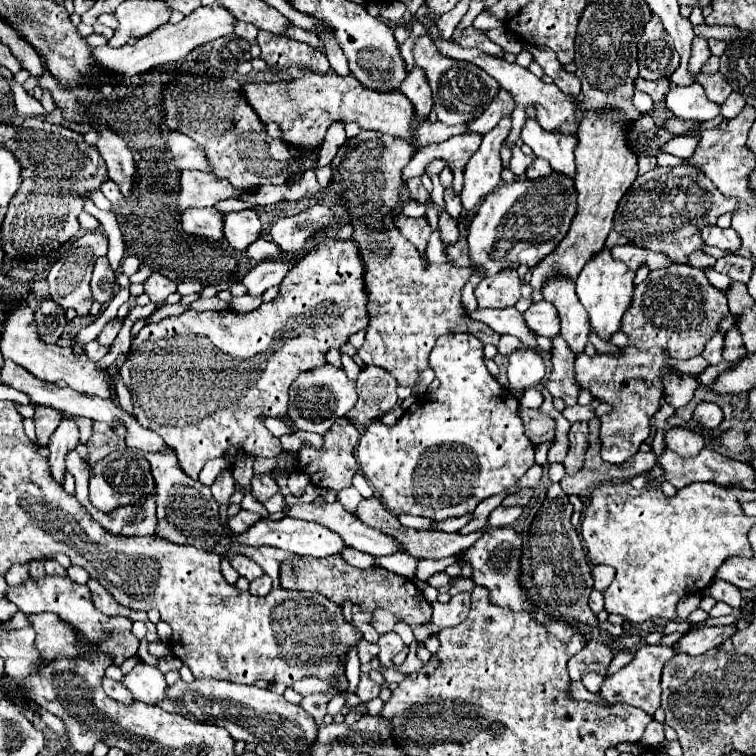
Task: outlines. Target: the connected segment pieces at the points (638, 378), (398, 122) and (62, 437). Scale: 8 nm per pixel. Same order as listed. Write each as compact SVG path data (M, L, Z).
M672 264L670 268L650 272L642 284L634 286L632 302L628 312L624 312L620 328L630 342L620 348L620 358L614 358L612 354L576 356L576 386L612 406L612 412L600 416L602 458L606 462L626 462L650 436L648 418L660 408L660 398L664 396L664 374L674 370L666 362L666 354L674 360L686 360L702 354L708 336L716 332L716 322L720 322L726 314L726 296L706 280L700 268Z
M308 72L304 76L298 76L294 80L278 80L278 82L254 82L244 84L244 98L256 111L263 124L276 123L282 126L284 134L282 138L288 140L294 146L302 146L306 150L312 150L322 144L322 138L328 130L328 126L336 120L342 122L356 122L362 130L376 130L386 132L392 136L408 138L410 144L416 144L418 148L432 144L432 142L444 142L452 138L454 134L468 132L468 126L446 126L440 122L426 120L418 130L418 138L412 140L412 104L408 98L404 98L402 92L378 92L362 86L354 76L342 78L334 72L328 74L316 74Z
M62 418L62 422L58 424L58 428L54 430L50 442L48 442L48 462L52 468L52 476L56 476L56 480L62 482L64 478L64 458L68 454L68 450L74 450L78 446L78 426L72 418Z

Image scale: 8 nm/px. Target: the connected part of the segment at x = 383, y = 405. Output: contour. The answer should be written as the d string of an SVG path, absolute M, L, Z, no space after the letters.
M366 366L358 380L358 402L348 412L348 418L356 426L368 426L374 420L380 420L382 414L390 412L398 404L396 380L392 374L376 366Z

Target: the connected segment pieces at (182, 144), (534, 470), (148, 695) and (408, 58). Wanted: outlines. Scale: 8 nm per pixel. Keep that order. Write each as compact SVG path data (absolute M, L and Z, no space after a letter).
M170 132L170 152L176 162L178 170L202 170L202 172L212 172L212 166L204 154L204 150L186 134L182 132Z
M534 464L520 480L518 480L518 484L520 484L520 488L526 488L526 486L536 486L538 484L538 480L542 478L542 466L538 466L538 464Z
M136 664L124 678L122 678L122 684L132 692L132 696L140 702L146 702L146 704L158 704L160 700L164 700L164 686L166 680L164 680L164 674L156 668L156 666L150 666L150 664Z
M410 35L409 38L400 45L400 53L405 62L405 68L408 73L410 73L413 68L415 61L412 54L413 47L413 35Z

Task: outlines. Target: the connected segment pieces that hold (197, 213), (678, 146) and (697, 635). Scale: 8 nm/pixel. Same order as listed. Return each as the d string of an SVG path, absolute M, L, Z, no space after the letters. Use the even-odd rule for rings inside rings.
M188 208L182 214L182 228L188 234L222 240L224 238L222 226L224 226L224 214L216 208Z
M682 136L682 138L672 138L670 142L664 144L664 152L688 160L692 154L692 148L696 148L696 138L694 136Z
M704 626L698 630L690 630L674 644L674 652L700 656L700 654L720 646L734 632L736 632L736 626Z

